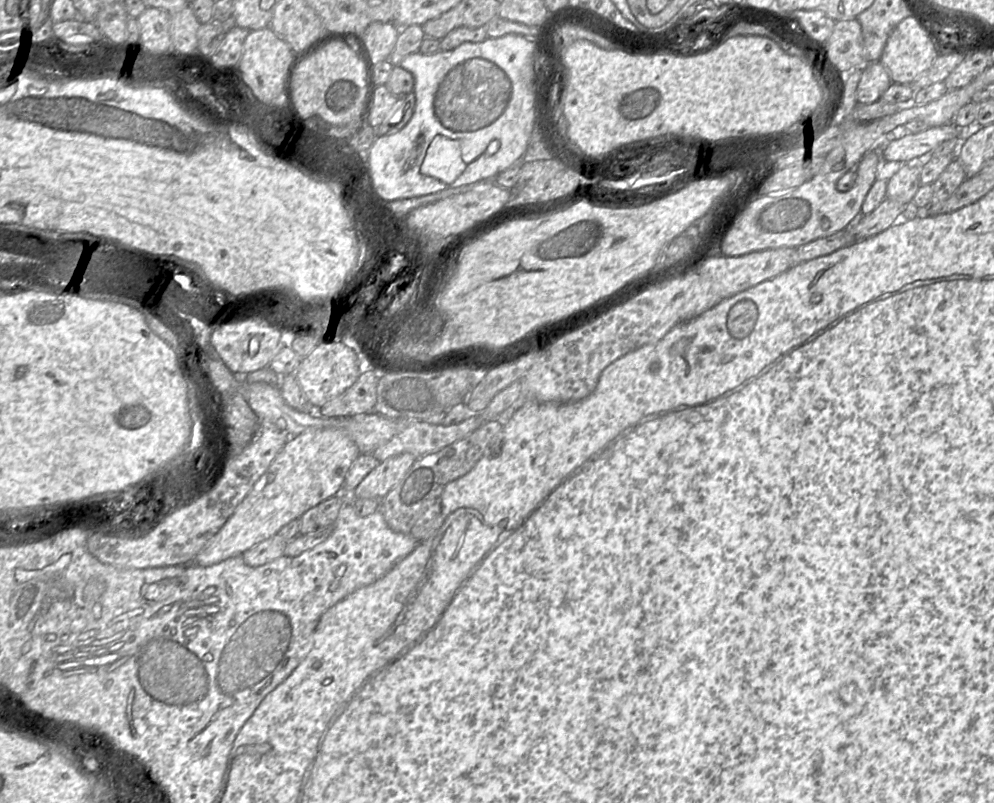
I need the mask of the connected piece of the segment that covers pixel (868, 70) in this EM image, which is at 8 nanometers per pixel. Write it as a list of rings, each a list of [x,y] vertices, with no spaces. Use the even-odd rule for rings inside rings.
[[[880,61],[864,64],[862,68],[856,99],[859,103],[871,104],[878,101],[893,82],[888,70]]]

